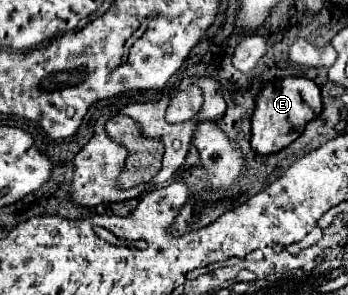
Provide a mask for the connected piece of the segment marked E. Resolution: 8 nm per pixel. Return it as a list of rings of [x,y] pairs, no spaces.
[[[286,77],[276,83],[268,83],[256,99],[256,111],[252,115],[252,149],[258,155],[272,155],[288,147],[304,127],[316,119],[322,111],[320,89],[314,81],[304,77]]]

